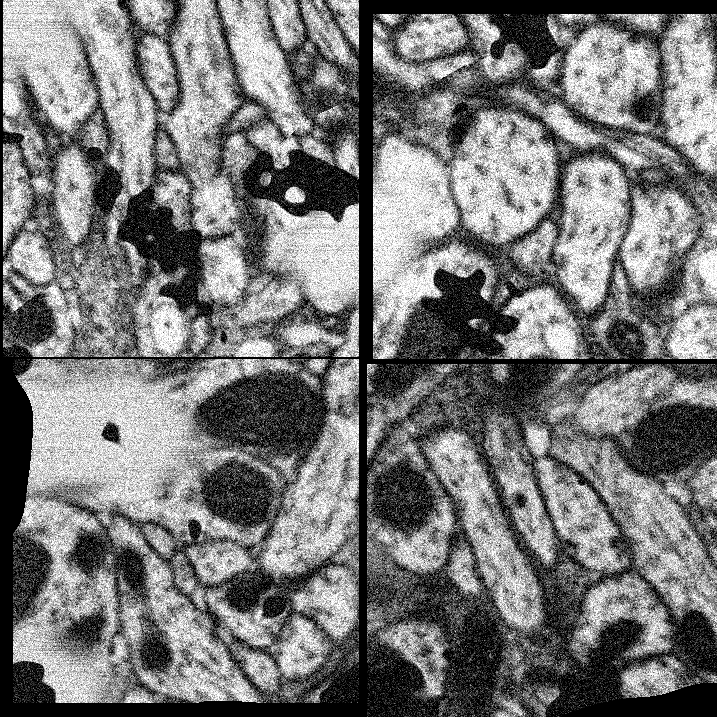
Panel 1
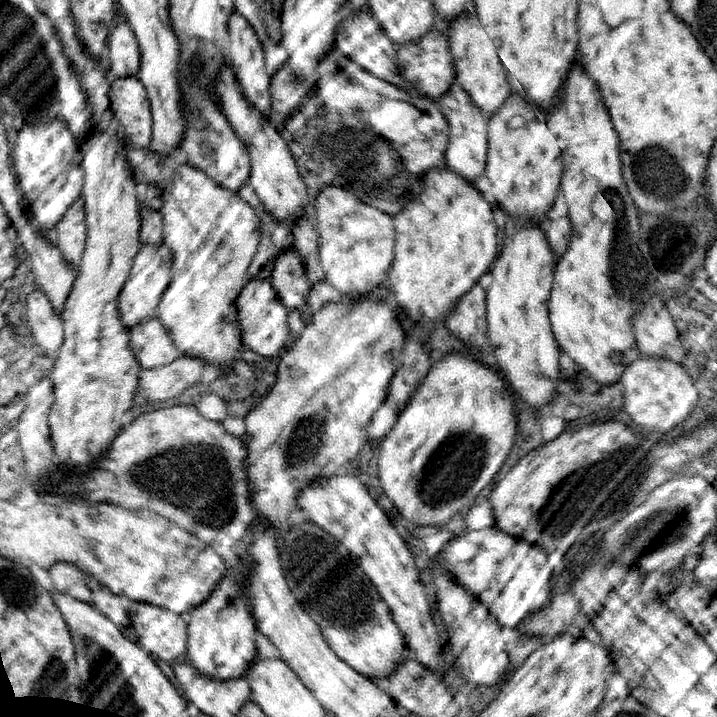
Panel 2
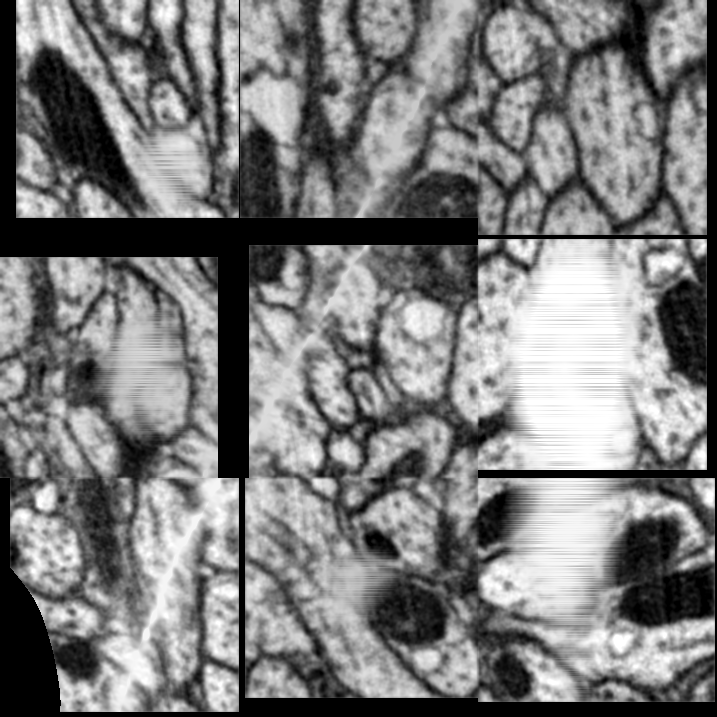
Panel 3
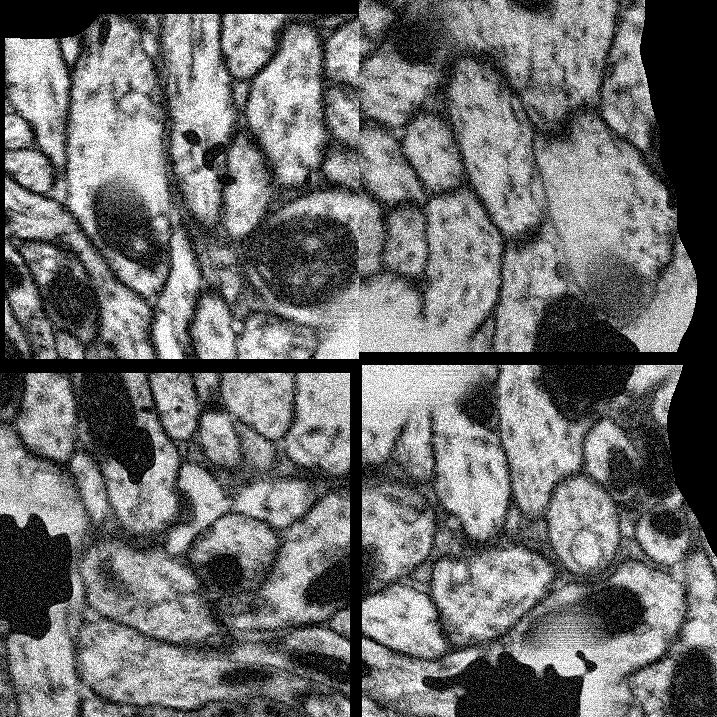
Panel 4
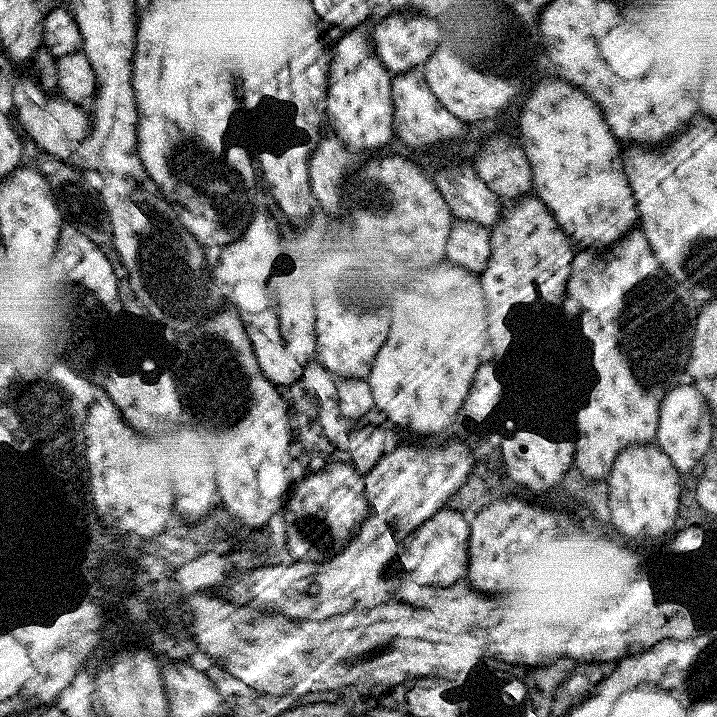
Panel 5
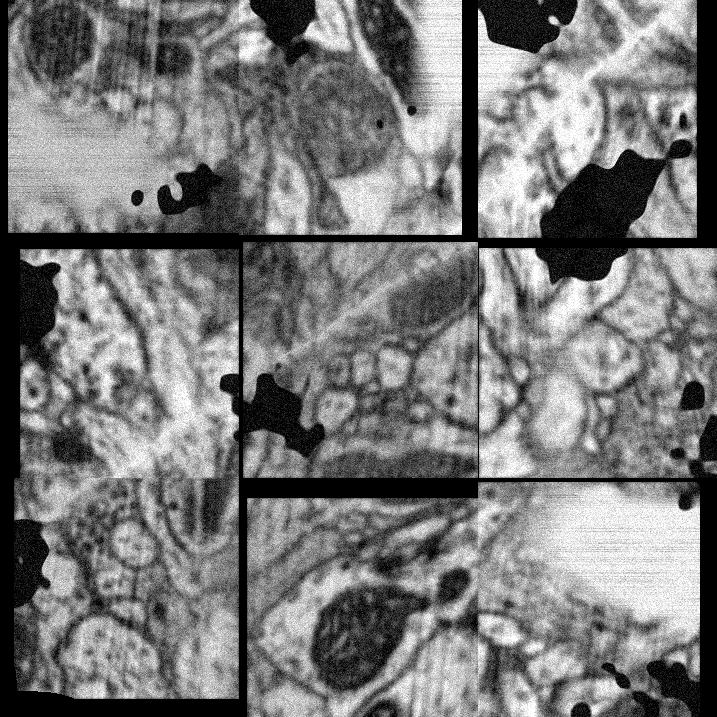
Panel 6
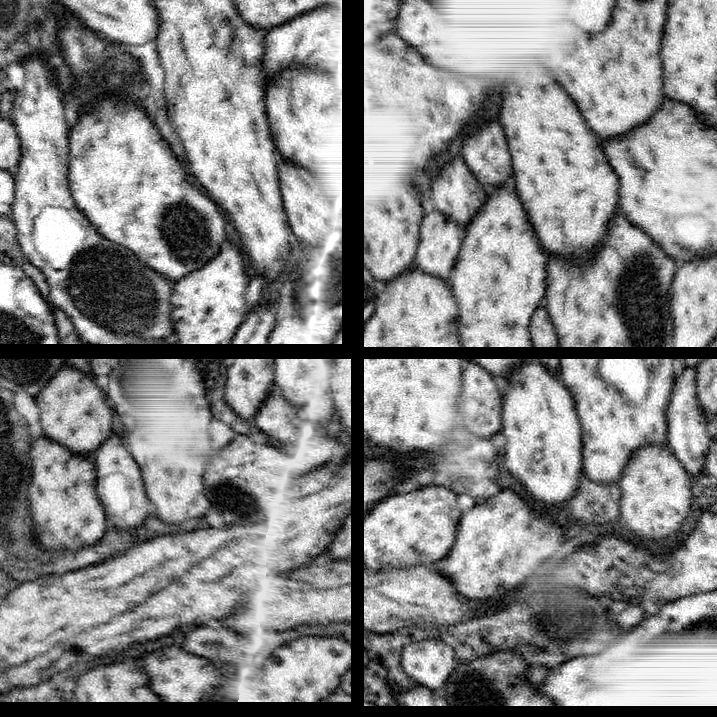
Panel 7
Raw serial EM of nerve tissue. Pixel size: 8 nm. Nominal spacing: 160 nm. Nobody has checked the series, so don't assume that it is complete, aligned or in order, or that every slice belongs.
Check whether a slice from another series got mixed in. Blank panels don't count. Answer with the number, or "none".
6

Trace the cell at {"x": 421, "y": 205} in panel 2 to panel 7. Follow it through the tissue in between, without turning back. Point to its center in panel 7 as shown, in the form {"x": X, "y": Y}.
{"x": 404, "y": 372}

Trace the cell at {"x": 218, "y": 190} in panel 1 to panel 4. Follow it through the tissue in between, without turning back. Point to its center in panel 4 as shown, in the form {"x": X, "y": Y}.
{"x": 49, "y": 422}

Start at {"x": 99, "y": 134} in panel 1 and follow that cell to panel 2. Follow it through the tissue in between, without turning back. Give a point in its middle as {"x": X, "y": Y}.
{"x": 72, "y": 225}

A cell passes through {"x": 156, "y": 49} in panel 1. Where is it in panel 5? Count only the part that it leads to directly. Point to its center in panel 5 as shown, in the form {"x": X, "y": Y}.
{"x": 77, "y": 83}

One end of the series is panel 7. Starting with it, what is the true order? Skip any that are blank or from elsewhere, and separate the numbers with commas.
7, 5, 4, 3, 2, 1

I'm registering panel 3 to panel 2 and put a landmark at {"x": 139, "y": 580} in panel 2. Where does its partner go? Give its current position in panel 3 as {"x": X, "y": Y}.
{"x": 212, "y": 640}

